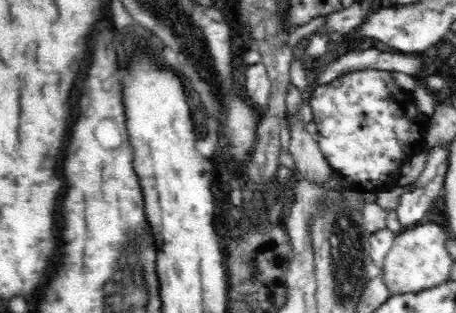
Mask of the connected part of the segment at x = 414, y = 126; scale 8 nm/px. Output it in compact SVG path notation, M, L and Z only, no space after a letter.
M366 68L348 72L331 83L319 85L306 101L312 110L319 150L349 191L377 193L395 187L406 160L426 148L425 131L430 119L415 107L411 92L395 87L390 71Z

